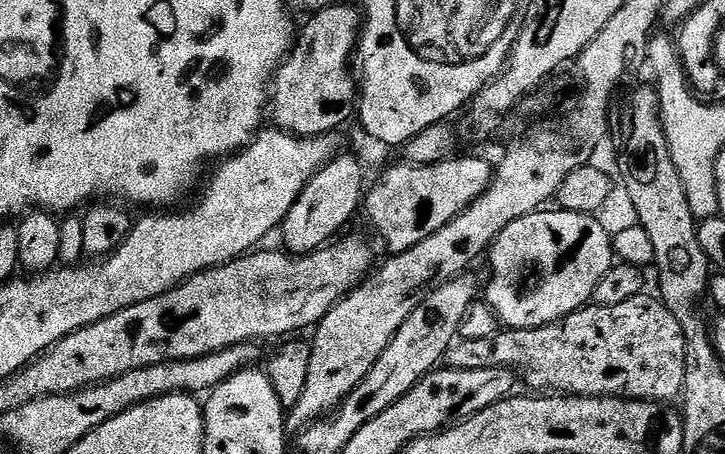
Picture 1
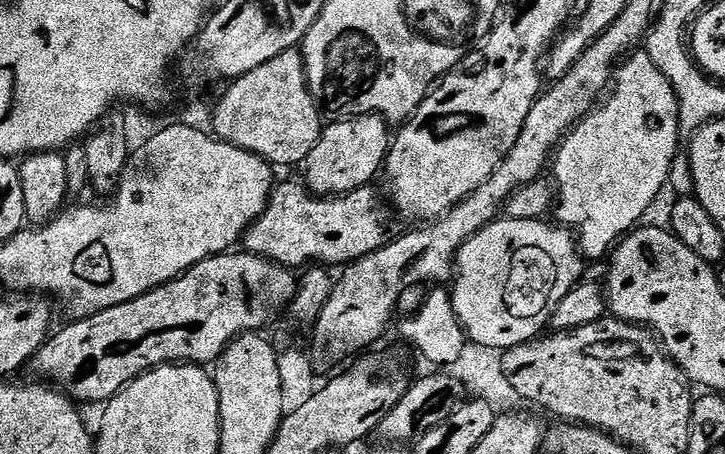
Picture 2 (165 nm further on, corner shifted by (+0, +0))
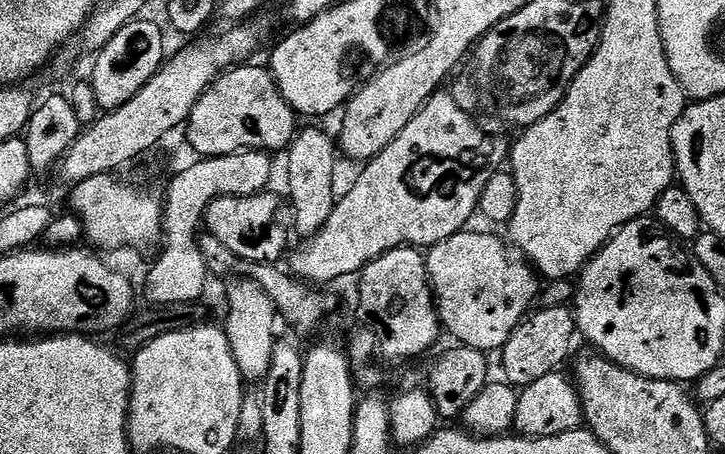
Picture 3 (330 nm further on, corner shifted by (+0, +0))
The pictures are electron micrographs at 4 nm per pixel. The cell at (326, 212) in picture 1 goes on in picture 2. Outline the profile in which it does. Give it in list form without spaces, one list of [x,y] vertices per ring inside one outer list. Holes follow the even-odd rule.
[[[353,116],[340,118],[323,129],[320,141],[310,150],[306,161],[309,192],[320,198],[329,196],[346,196],[355,188],[367,188],[376,175],[381,175],[388,158],[390,147],[389,125],[383,116]]]

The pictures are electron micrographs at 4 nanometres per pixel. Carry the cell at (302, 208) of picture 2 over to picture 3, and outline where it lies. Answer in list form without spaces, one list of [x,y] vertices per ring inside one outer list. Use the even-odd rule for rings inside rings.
[[[265,190],[263,192],[257,193],[255,196],[220,196],[216,200],[209,202],[208,209],[205,211],[203,219],[203,227],[206,229],[206,232],[212,235],[214,238],[218,238],[223,245],[227,247],[234,255],[237,255],[238,258],[248,260],[251,263],[262,263],[262,264],[273,264],[280,262],[286,253],[289,251],[288,248],[288,236],[284,233],[284,228],[280,225],[280,200],[276,196],[271,196],[271,191]]]

